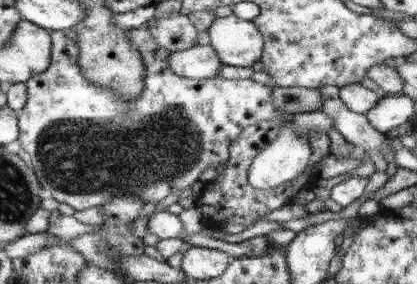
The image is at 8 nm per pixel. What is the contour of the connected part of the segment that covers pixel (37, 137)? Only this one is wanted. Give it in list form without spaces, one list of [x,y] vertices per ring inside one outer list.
[[[145,26],[140,28],[129,29],[130,43],[140,52],[142,63],[145,67],[144,87],[140,95],[133,100],[123,100],[117,91],[110,88],[98,87],[94,83],[90,83],[84,79],[81,67],[77,65],[77,55],[79,54],[79,45],[77,42],[77,33],[74,28],[62,31],[48,30],[51,37],[51,60],[50,65],[46,71],[41,71],[40,75],[34,75],[25,84],[27,87],[27,100],[22,109],[17,110],[17,118],[19,119],[19,138],[17,139],[21,145],[21,149],[28,155],[30,159],[31,168],[35,171],[36,179],[40,182],[41,187],[50,190],[50,195],[60,203],[66,203],[73,207],[75,211],[82,211],[83,209],[90,209],[96,206],[104,205],[109,202],[109,199],[118,195],[119,193],[133,193],[141,197],[145,203],[156,203],[162,201],[168,195],[172,195],[172,191],[183,190],[188,185],[194,184],[200,179],[201,173],[209,169],[211,165],[221,166],[229,158],[229,147],[233,141],[239,138],[242,130],[250,124],[260,121],[277,122],[279,125],[279,132],[272,141],[266,143],[264,149],[256,154],[248,169],[247,180],[250,186],[257,189],[268,190],[278,186],[284,186],[289,181],[300,177],[311,165],[310,155],[312,149],[310,148],[310,131],[320,131],[320,133],[327,133],[329,129],[335,127],[334,120],[326,115],[326,112],[315,110],[313,112],[288,113],[276,108],[272,102],[272,88],[266,84],[256,83],[252,79],[189,79],[180,77],[172,71],[169,66],[169,55],[171,51],[162,47],[155,37],[146,29]]]

